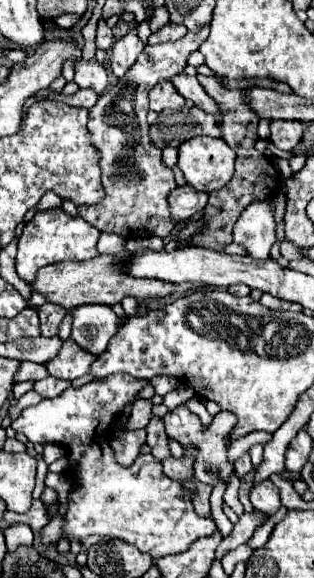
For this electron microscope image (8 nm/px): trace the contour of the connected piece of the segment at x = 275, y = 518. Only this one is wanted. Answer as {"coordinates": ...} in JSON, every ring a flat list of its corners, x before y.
{"coordinates":[[282,505,279,510,274,515,269,517,268,520,260,528,257,528,254,536,249,540,249,545,253,550,264,546,270,537,274,526,283,520,287,512,288,509]]}

